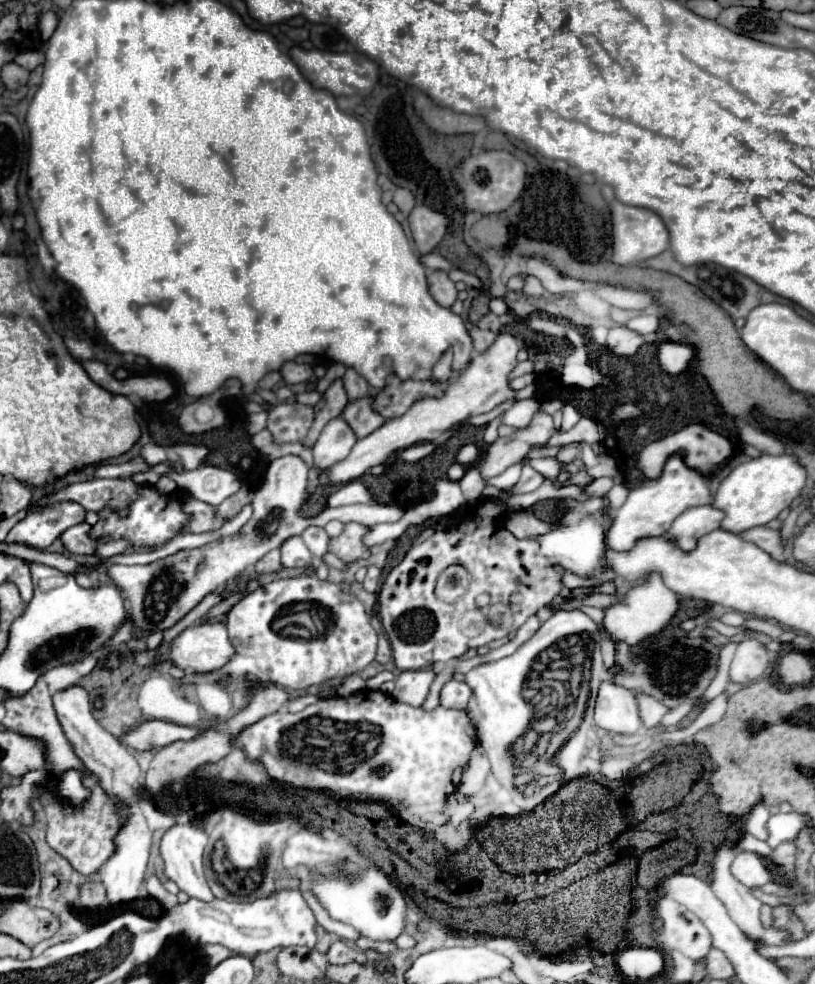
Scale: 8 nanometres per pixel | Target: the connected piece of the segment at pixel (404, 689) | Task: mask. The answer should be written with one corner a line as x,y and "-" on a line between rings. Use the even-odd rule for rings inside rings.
421,669
421,671
403,671
397,681
395,681
395,691
391,693
397,701
403,701
407,705
413,707
421,707
427,693
429,693
429,685
433,681
435,673
429,669

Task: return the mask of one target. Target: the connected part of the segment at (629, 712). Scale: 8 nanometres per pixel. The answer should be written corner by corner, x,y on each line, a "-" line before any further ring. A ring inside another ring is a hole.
601,683
595,703
595,723
613,733
637,733
641,727
635,693
613,683

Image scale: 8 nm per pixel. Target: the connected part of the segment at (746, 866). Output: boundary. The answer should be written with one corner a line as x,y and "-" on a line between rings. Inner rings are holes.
741,851
735,855
731,863
731,873
735,875
737,881
741,881
747,887
761,887
773,879
765,867
763,857
747,851

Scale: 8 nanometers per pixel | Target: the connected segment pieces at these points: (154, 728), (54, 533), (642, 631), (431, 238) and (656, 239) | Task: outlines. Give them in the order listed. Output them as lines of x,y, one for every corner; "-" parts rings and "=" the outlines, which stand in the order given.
145,721
137,729
129,731
121,741
137,751
159,749
171,745
173,741
189,741
189,737
197,737
199,729
183,727
165,721
=
63,501
47,505
43,511
29,513
21,523
17,523
9,535
9,543
24,543
45,550
71,525
81,523
85,511
79,503
=
653,575
653,577
647,577
643,583
635,585
627,593
623,603
609,607
605,611
605,629
611,633
613,641
627,641
629,645
637,645
643,639
657,635
671,621
677,607
679,607
677,593
673,593
671,589
665,589
661,577
=
417,205
409,215
409,225
411,225
417,251
425,255
425,253
431,253
443,239
449,227
449,219
447,215
437,213
425,205
=
619,201
611,203
611,221
613,221
613,263
617,265
639,265
659,253
663,253
669,245
669,233
665,225
661,225
661,217
649,213
647,209
637,209
629,205
621,205

